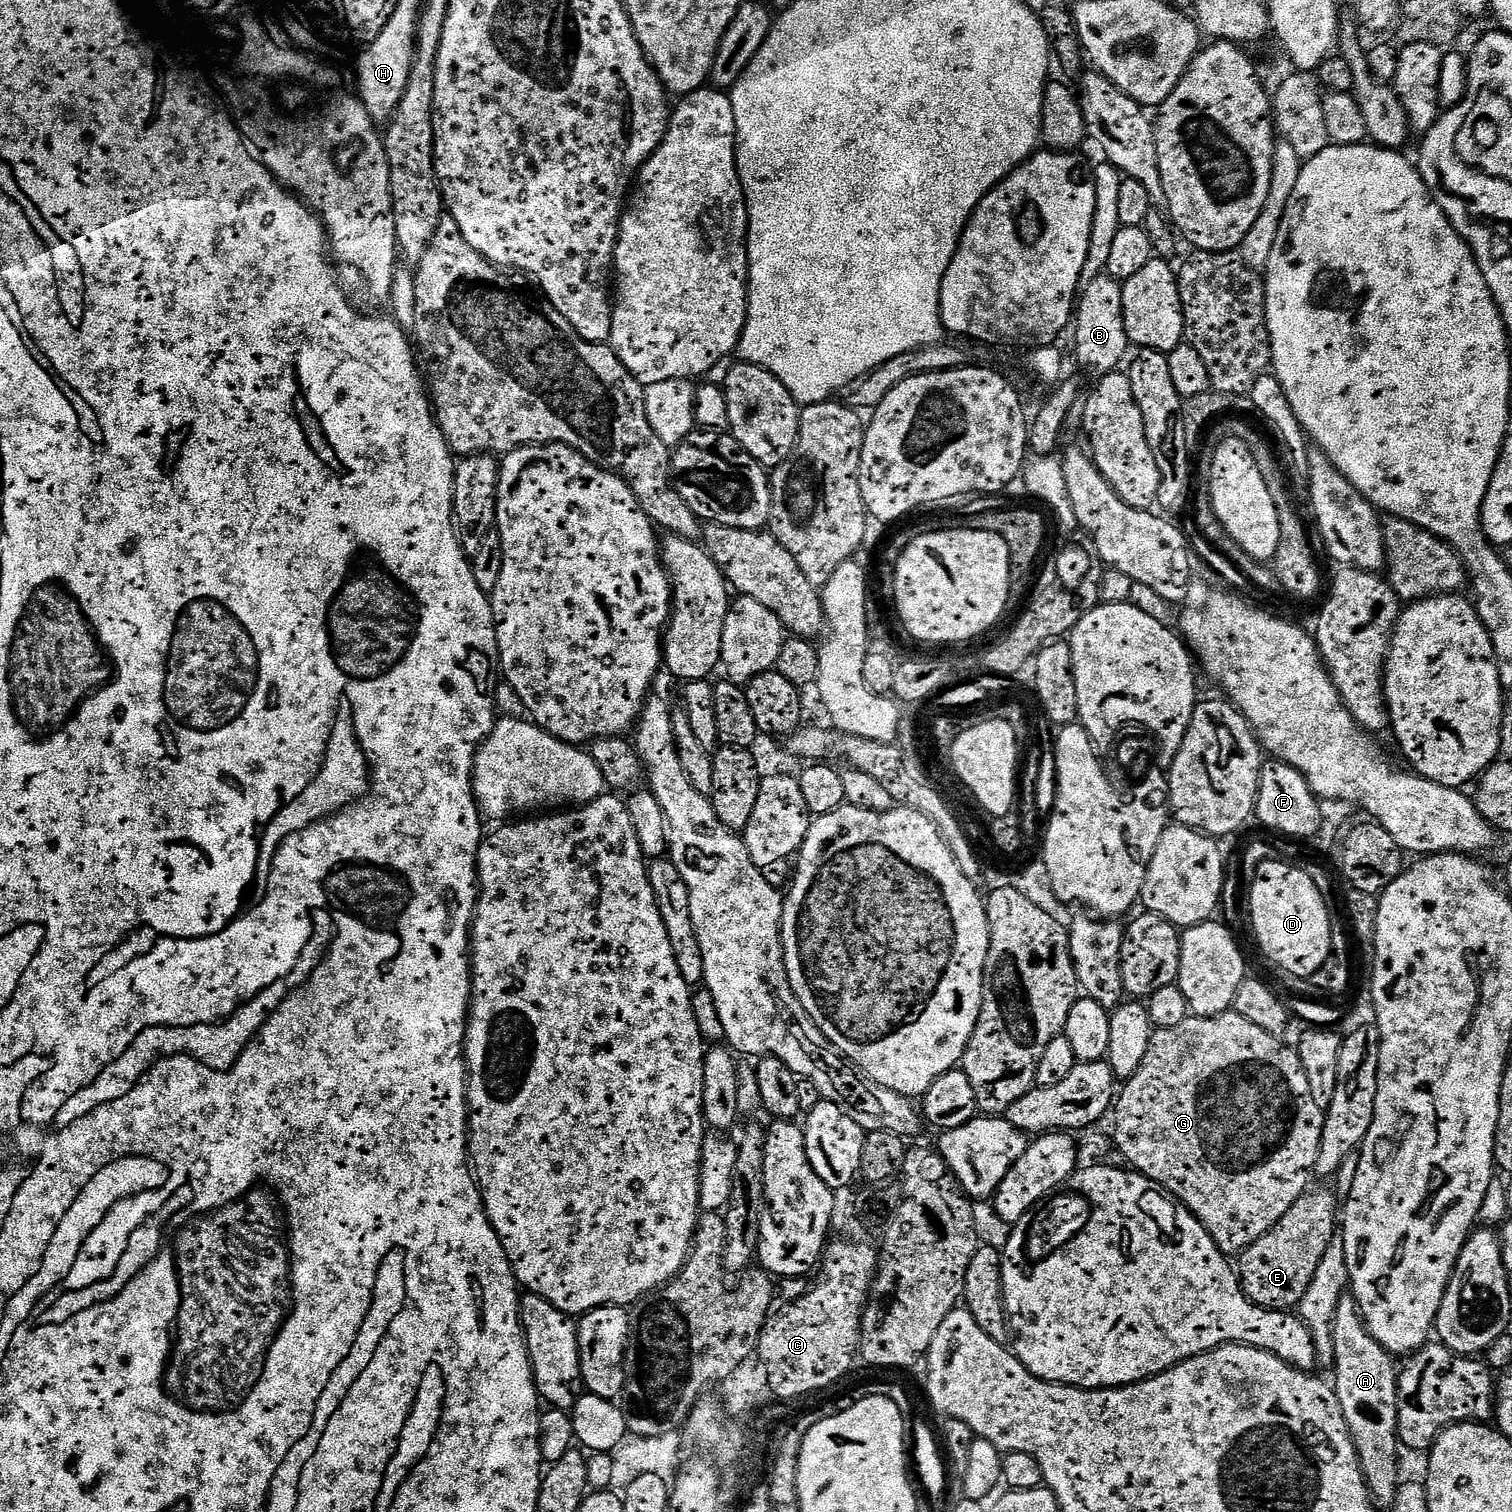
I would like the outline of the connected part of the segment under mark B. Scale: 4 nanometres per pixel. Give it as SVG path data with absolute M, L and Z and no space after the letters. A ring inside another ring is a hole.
M1107 274L1091 277L1083 285L1074 308L1074 350L1083 370L1101 378L1115 371L1129 349L1128 336L1121 318L1121 283Z

